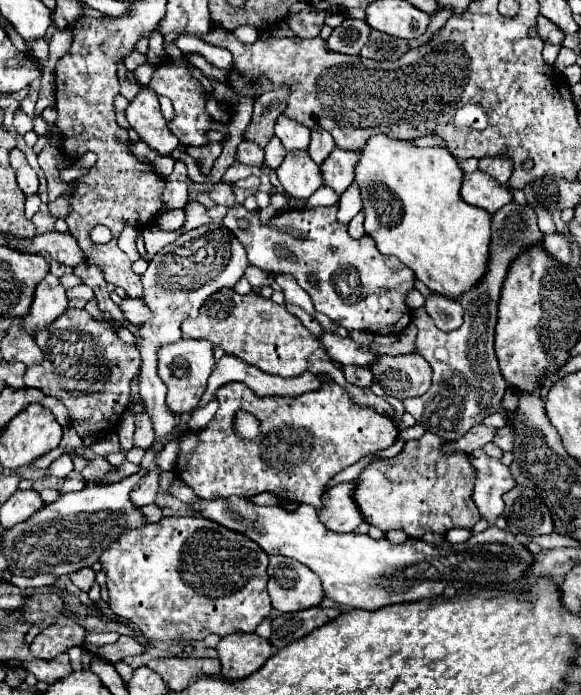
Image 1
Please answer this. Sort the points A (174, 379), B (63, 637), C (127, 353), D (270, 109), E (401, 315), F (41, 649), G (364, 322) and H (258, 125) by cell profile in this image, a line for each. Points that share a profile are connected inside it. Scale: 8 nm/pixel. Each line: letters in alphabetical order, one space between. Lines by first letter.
A
B F
C
D H
E G

